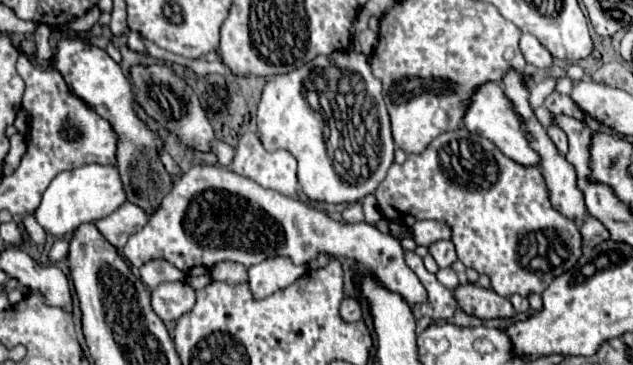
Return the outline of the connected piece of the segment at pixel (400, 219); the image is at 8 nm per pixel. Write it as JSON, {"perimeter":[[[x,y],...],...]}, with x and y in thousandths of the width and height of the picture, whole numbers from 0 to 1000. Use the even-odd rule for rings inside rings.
{"perimeter":[[[724,351],[689,373],[667,422],[645,422],[638,449],[619,449],[610,488],[591,526],[607,597],[651,625],[664,603],[698,603],[714,625],[714,663],[724,712],[755,751],[768,751],[777,795],[790,811],[837,800],[853,805],[878,756],[891,751],[919,696],[916,636],[907,603],[869,564],[866,521],[847,455],[825,455],[796,427],[774,384]],[[746,384],[774,416],[787,455],[784,504],[771,521],[730,521],[695,455],[692,411],[711,389]]]}

